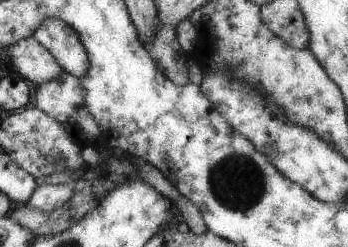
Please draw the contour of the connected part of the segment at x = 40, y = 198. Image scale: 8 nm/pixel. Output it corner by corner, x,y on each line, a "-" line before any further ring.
67,182
66,184
42,183
33,190
31,197
26,201
25,205
49,213
67,203
67,200
73,194
73,182

